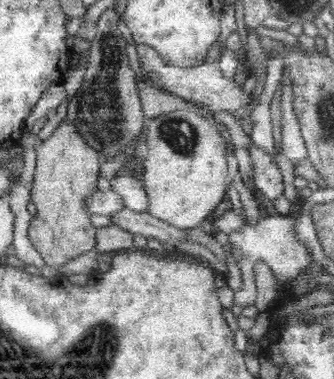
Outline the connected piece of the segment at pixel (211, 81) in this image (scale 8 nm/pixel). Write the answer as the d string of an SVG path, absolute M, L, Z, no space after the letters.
M218 39L212 50L210 51L206 64L197 68L178 68L164 65L158 53L149 46L143 44L136 44L136 50L141 58L141 63L146 71L152 74L152 79L155 81L155 86L165 85L167 87L166 93L178 96L188 102L195 103L199 107L210 109L211 111L227 111L233 113L238 109L248 109L248 107L256 107L260 103L260 99L256 99L252 93L246 93L240 85L233 79L227 79L222 75L220 69L220 57L224 46L222 41Z

